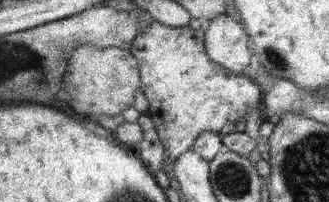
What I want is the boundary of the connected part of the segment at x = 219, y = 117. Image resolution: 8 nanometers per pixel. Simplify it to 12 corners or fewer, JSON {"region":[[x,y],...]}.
{"region":[[204,25],[135,34],[166,176],[201,133],[235,132],[259,85],[207,57]]}

